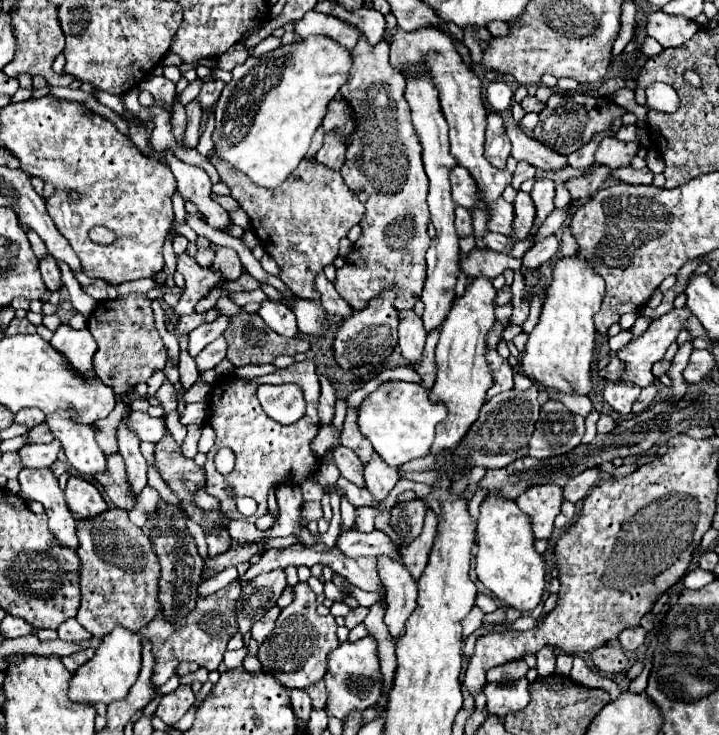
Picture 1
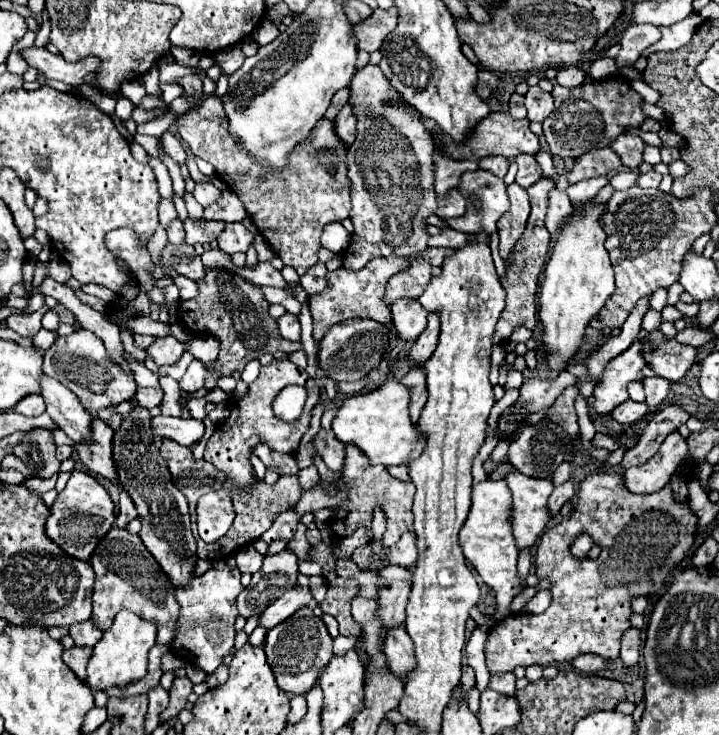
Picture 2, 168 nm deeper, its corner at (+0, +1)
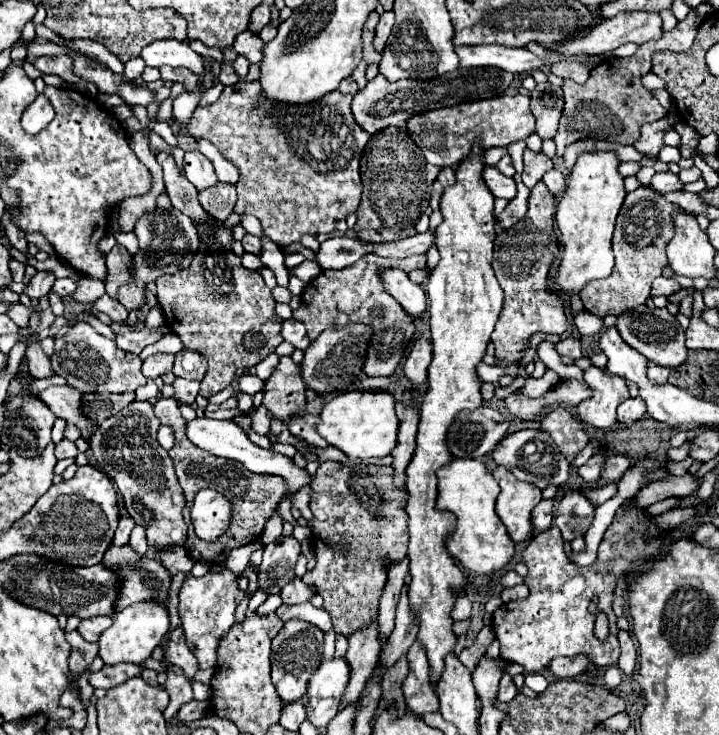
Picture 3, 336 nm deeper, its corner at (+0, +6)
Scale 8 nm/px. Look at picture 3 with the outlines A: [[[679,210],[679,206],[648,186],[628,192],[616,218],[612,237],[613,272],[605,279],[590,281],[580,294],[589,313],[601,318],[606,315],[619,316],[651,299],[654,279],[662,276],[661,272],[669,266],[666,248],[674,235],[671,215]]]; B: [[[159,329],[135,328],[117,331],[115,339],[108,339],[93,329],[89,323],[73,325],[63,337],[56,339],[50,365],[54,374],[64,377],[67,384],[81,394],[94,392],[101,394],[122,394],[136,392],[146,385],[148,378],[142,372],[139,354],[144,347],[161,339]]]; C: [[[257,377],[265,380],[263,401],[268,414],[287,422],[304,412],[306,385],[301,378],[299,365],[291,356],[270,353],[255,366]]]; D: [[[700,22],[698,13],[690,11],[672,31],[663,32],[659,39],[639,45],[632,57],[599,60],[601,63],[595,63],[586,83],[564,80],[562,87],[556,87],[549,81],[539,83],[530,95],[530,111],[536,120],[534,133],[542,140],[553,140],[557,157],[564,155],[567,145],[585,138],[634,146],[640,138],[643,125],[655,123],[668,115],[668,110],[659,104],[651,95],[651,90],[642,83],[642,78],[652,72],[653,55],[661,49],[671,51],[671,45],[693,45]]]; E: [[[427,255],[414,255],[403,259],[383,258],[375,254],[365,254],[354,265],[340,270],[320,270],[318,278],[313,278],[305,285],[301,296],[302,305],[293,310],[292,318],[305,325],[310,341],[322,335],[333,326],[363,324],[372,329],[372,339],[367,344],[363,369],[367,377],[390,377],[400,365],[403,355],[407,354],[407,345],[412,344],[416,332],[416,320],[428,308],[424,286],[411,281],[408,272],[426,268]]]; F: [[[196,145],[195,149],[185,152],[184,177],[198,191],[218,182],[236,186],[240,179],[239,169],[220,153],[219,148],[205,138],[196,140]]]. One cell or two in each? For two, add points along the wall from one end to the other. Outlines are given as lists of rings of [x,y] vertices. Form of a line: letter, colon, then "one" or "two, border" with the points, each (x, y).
A: one
B: two, border (114, 339), (114, 342), (120, 348), (138, 356)
C: two, border (280, 357), (274, 369), (267, 380)
D: two, border (562, 87), (563, 108), (552, 139)
E: two, border (407, 272), (400, 268), (386, 267), (378, 273), (378, 278), (383, 288), (415, 320)
F: two, border (196, 148), (208, 158), (218, 181)

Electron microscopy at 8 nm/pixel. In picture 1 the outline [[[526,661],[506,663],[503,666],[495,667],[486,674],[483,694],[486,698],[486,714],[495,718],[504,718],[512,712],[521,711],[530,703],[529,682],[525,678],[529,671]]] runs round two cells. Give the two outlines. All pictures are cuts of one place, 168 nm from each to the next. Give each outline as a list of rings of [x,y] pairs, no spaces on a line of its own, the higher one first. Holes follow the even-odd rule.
[[[526,661],[506,663],[503,666],[495,667],[486,674],[485,682],[496,683],[498,686],[504,686],[512,682],[518,682],[518,679],[525,678],[529,671]]]
[[[527,678],[504,686],[485,682],[486,714],[503,719],[512,712],[525,709],[530,703],[529,684]]]

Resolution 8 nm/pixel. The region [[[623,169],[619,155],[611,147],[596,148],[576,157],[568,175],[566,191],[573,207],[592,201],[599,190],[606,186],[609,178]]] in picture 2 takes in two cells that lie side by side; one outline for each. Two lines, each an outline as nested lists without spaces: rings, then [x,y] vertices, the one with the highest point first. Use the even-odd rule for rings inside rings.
[[[611,147],[596,148],[576,157],[568,175],[569,185],[601,176],[609,179],[621,169],[623,167],[619,155]]]
[[[606,177],[590,178],[568,186],[566,194],[571,199],[573,207],[579,206],[582,202],[592,201],[599,190],[606,186],[609,179]]]

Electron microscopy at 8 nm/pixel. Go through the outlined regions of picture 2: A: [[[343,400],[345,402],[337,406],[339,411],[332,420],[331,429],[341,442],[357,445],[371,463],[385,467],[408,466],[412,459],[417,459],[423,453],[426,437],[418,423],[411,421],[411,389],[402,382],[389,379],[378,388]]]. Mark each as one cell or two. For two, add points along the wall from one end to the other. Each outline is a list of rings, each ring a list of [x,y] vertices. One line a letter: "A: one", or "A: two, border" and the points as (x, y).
A: one

